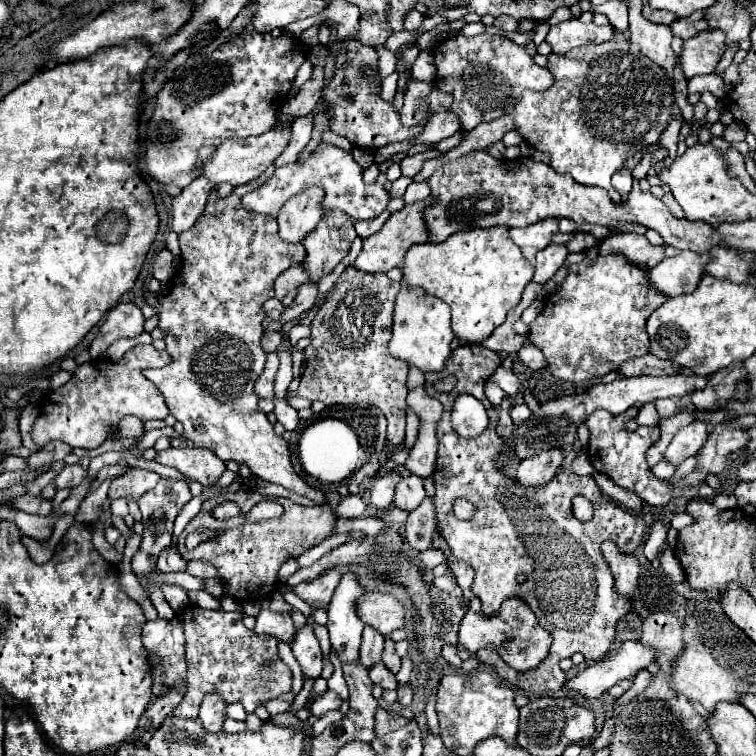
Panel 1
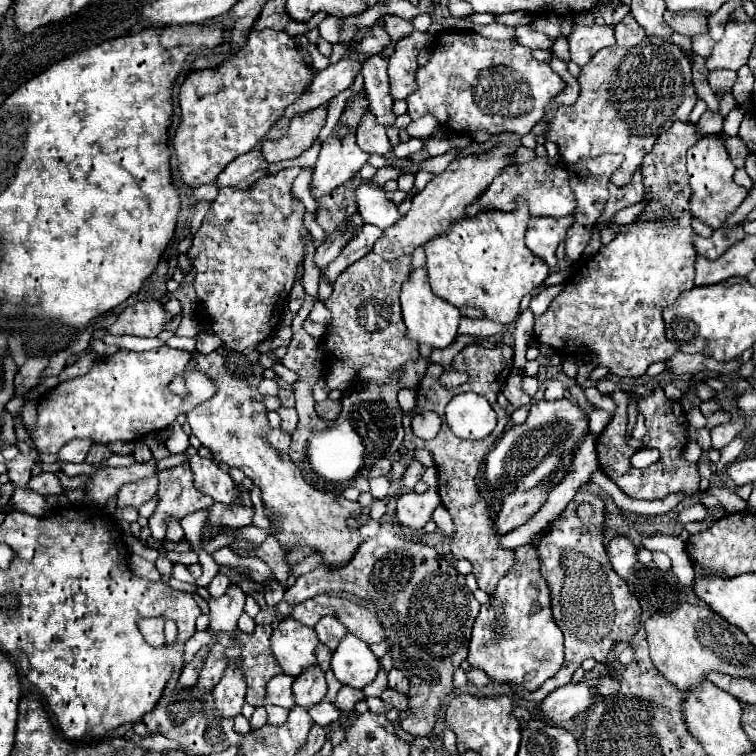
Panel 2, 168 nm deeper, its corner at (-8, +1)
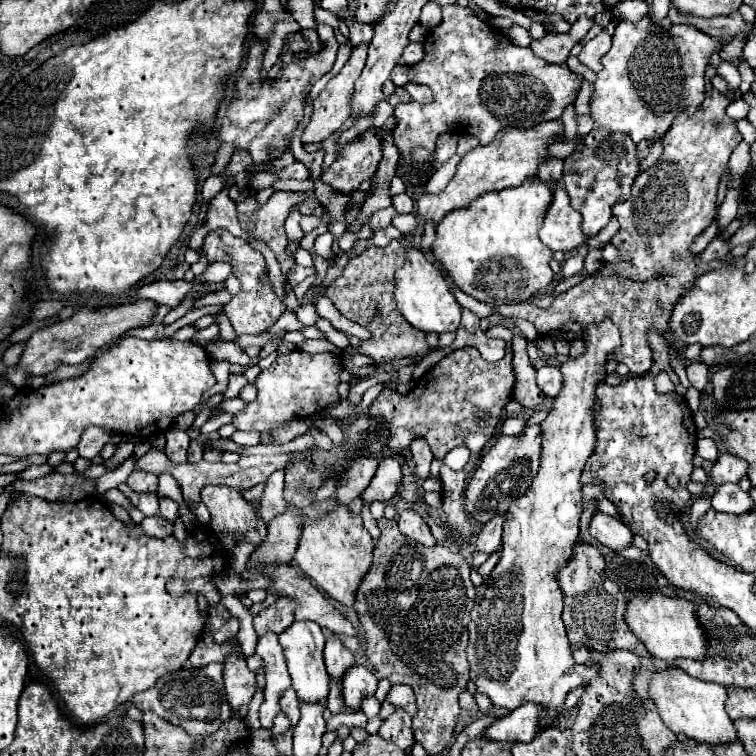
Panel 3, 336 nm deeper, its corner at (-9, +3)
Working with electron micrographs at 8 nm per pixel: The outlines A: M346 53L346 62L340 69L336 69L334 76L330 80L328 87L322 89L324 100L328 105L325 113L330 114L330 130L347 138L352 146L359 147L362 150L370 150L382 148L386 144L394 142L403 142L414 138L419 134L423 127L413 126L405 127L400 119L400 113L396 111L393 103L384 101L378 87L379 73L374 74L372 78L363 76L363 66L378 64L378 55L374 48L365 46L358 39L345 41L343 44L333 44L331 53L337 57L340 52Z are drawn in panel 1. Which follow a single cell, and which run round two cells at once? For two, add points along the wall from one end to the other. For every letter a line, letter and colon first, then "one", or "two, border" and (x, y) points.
A: one

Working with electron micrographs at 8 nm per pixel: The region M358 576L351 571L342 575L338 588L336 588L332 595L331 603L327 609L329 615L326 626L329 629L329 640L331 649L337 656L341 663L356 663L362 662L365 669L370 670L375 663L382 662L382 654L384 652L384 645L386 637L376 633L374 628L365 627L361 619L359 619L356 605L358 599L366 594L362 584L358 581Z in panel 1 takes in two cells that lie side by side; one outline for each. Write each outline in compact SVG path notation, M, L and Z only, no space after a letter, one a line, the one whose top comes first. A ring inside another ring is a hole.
M351 571L342 575L327 609L330 650L339 656L341 663L360 661L362 632L366 627L359 619L356 605L366 592L357 577Z
M366 627L362 632L360 647L360 662L365 669L370 670L375 663L382 662L382 654L386 637L376 633L374 628Z

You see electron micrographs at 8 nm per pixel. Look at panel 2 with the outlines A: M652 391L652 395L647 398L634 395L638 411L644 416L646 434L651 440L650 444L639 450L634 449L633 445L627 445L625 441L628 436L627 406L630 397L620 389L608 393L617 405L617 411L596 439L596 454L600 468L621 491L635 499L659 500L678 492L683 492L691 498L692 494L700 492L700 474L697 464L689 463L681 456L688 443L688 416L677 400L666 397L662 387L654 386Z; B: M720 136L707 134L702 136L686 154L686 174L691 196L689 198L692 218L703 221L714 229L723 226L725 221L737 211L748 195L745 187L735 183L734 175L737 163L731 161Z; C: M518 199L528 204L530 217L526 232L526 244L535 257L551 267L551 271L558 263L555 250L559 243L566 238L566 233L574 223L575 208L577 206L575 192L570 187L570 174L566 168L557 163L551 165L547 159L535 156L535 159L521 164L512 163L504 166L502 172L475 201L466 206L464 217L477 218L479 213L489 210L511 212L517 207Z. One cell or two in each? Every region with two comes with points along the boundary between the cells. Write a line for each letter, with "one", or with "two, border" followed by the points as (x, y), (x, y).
A: two, border (645, 446), (660, 453), (660, 457), (646, 467), (637, 468), (628, 460), (636, 450)
B: one
C: two, border (573, 216), (552, 216), (532, 217)

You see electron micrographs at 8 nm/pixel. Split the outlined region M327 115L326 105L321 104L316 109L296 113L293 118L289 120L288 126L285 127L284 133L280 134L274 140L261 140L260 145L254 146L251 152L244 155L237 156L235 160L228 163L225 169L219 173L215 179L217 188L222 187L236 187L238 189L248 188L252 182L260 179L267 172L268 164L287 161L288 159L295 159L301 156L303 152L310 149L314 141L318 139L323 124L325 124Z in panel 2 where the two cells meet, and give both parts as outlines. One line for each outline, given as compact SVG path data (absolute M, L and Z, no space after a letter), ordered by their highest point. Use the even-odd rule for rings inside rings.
M323 104L316 109L293 115L284 133L274 140L264 140L261 144L261 159L270 164L301 156L318 139L326 115L327 107Z
M264 140L260 141L260 145L254 146L251 152L246 153L244 155L237 156L235 160L228 163L225 166L225 169L219 173L217 179L215 179L215 185L217 188L222 187L236 187L238 189L248 188L252 182L260 179L267 172L268 163L265 160L261 159L260 148L261 144L264 143Z

